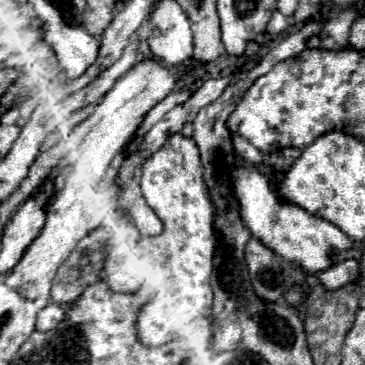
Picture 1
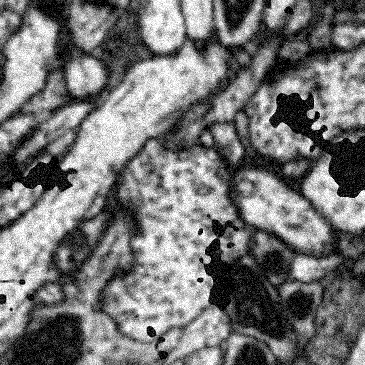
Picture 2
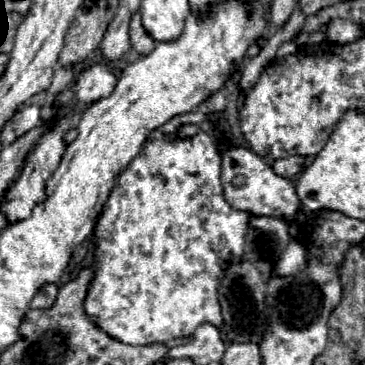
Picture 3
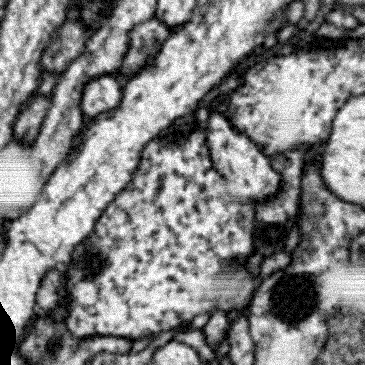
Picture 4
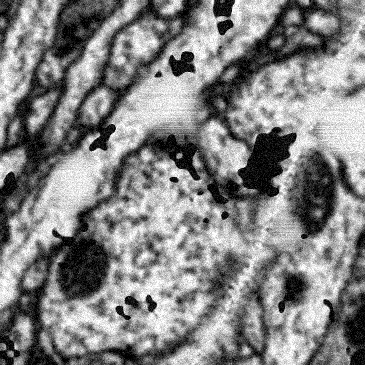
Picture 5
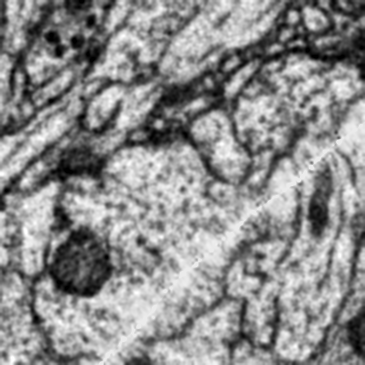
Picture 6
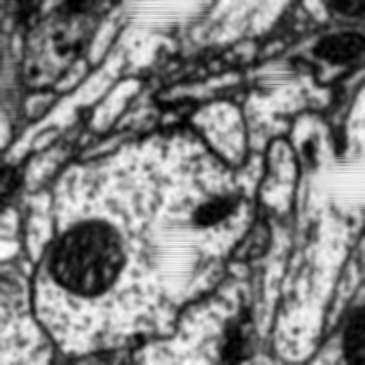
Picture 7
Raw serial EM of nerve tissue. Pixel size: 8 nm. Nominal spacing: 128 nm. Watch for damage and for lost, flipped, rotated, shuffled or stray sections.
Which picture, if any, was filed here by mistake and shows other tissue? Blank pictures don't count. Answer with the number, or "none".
none

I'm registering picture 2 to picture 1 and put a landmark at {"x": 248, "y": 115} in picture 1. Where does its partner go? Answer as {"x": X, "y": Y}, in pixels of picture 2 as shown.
{"x": 262, "y": 135}

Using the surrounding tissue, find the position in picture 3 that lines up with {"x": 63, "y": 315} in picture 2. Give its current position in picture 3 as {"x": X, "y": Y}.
{"x": 60, "y": 321}

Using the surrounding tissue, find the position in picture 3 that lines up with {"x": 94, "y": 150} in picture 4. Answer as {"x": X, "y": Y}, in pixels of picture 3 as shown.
{"x": 88, "y": 140}

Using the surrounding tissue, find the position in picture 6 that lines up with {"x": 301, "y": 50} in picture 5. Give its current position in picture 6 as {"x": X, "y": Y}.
{"x": 298, "y": 47}

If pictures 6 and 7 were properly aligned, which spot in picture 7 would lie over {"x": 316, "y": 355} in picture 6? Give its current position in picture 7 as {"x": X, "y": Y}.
{"x": 310, "y": 360}

